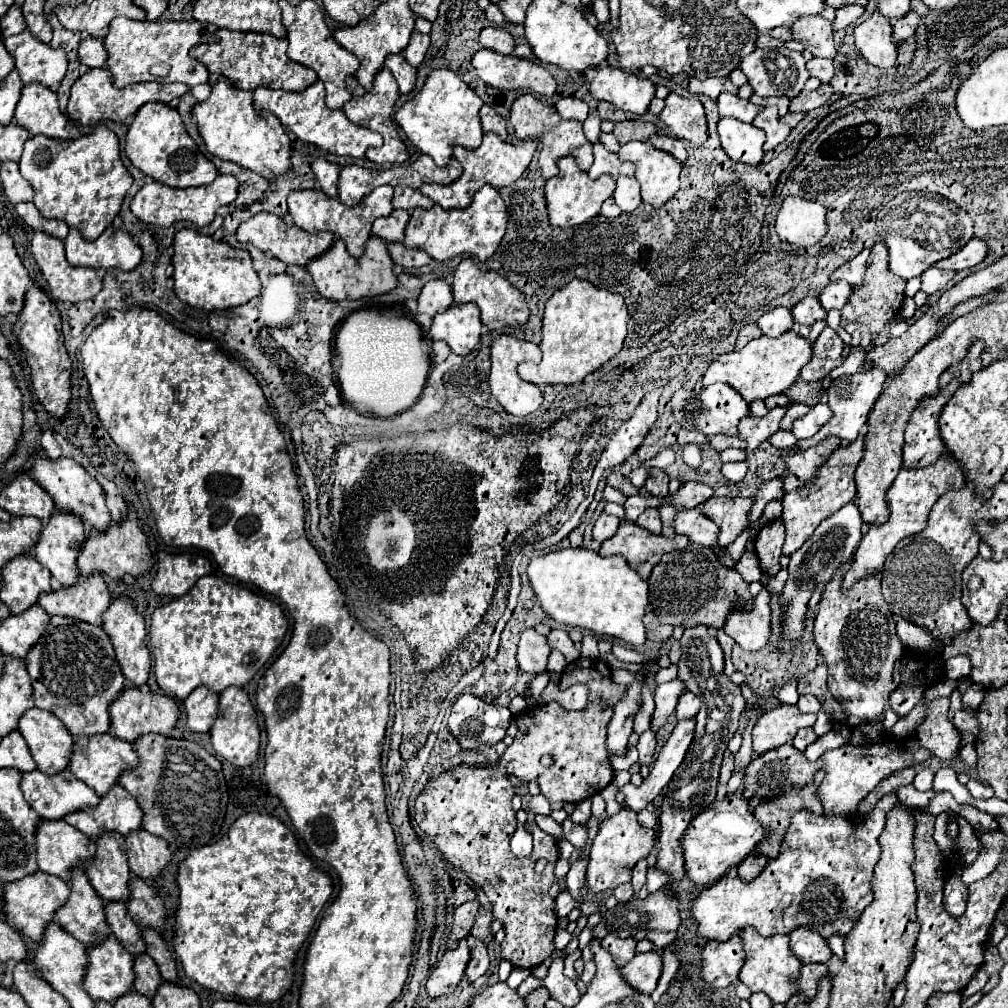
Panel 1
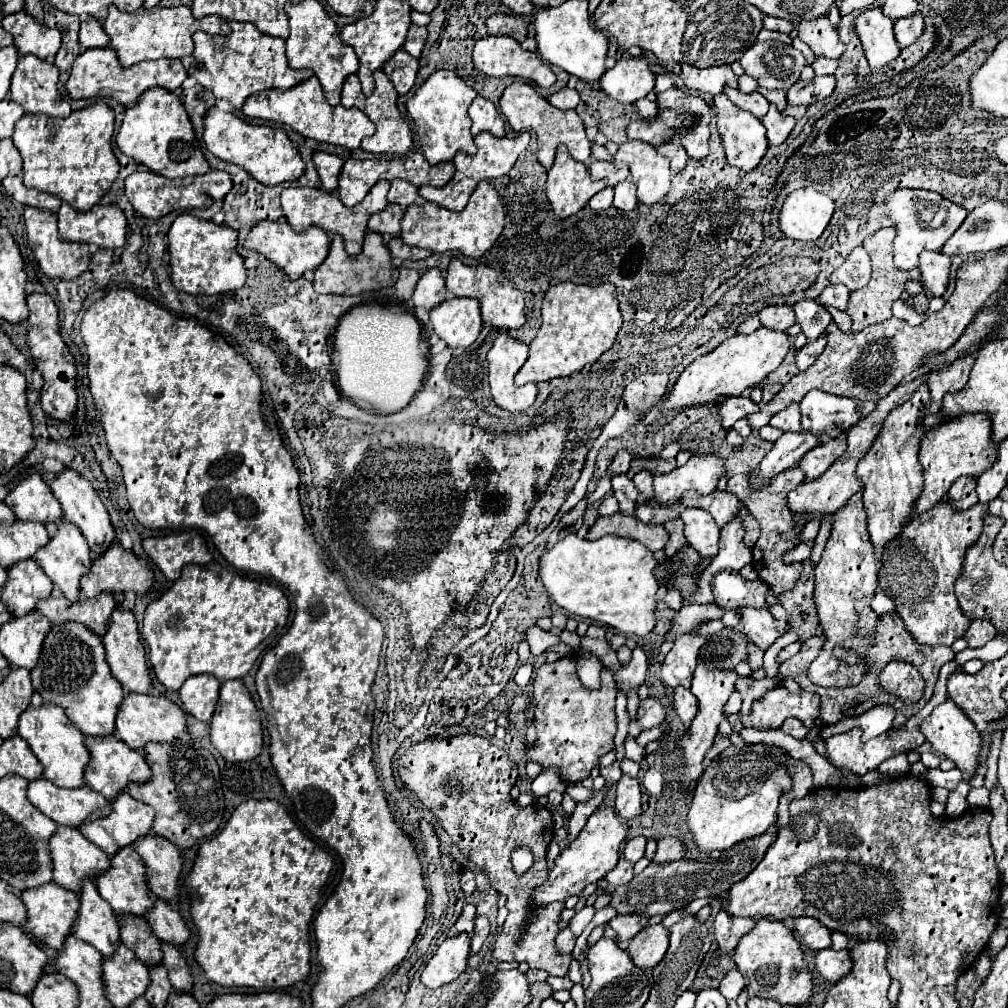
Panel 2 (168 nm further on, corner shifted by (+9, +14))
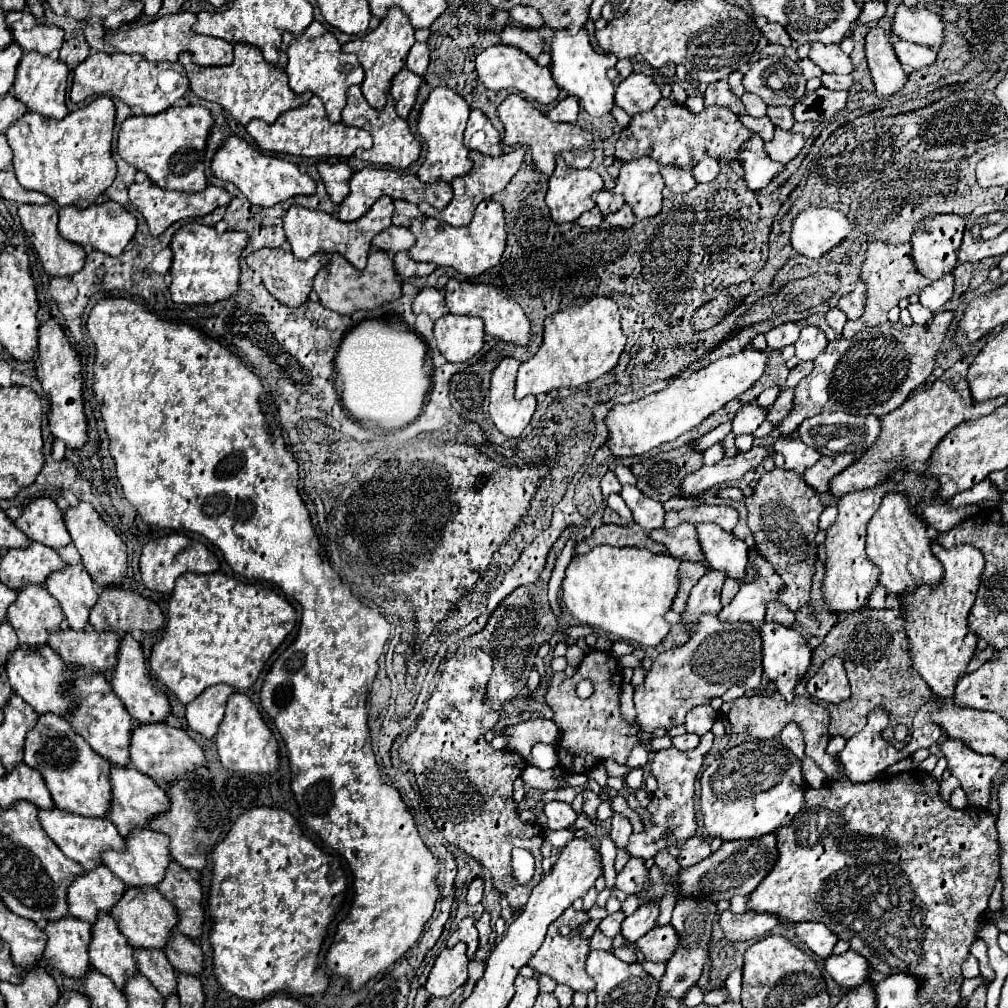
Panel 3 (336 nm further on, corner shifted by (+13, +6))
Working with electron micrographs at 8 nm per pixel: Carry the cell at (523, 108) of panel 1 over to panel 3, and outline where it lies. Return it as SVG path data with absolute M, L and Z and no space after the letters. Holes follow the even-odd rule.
M510 95L500 107L498 107L498 117L504 123L504 145L530 145L534 153L534 163L536 167L552 175L554 173L554 159L556 155L562 155L566 165L572 169L588 169L592 163L592 135L584 131L582 127L574 123L554 123L546 115L542 115L530 101L522 99L520 95Z

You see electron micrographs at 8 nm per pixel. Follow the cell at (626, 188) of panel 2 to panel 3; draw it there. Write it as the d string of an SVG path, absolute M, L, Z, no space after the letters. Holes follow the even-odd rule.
M624 205L620 211L616 211L616 213L608 215L608 217L606 217L606 221L608 221L608 223L612 223L612 225L618 225L618 227L628 229L628 227L632 227L632 225L636 223L636 217L634 217L634 213L632 213L630 205Z

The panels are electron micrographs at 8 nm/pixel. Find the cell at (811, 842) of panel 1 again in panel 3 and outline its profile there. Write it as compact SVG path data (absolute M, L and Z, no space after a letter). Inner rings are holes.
M842 767L838 769L838 775L828 779L820 789L808 789L806 791L806 805L804 809L794 817L794 821L782 829L776 831L778 835L778 851L780 857L774 865L774 869L768 873L768 877L758 885L758 889L750 895L750 911L766 911L774 913L784 921L818 921L830 927L840 939L850 941L852 949L868 959L872 969L880 975L894 975L894 973L912 973L922 979L920 989L920 1003L926 999L932 1001L946 1001L948 1005L956 1005L960 999L960 985L962 985L962 961L970 953L970 945L976 941L976 927L982 921L982 915L988 909L988 897L994 889L994 883L998 881L998 841L994 831L994 815L990 815L988 809L954 809L950 805L944 805L940 799L940 783L920 769L874 779L872 783L858 783L854 785L844 773Z

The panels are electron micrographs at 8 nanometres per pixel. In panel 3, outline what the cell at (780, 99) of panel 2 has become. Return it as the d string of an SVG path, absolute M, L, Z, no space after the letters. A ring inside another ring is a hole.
M768 107L768 117L776 127L786 129L786 131L790 131L794 125L794 117L788 107Z

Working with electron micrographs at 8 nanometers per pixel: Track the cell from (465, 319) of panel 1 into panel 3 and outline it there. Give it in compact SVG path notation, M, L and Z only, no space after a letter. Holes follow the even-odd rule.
M446 313L436 321L434 337L440 353L450 363L462 363L484 347L484 325L478 317L454 317Z

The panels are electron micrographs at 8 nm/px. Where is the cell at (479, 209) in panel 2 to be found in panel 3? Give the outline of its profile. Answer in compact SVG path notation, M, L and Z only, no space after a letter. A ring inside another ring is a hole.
M492 199L482 201L478 205L470 225L466 227L450 227L446 223L440 223L438 219L426 219L426 221L414 219L410 225L410 231L416 237L414 247L408 251L408 255L414 261L428 261L440 267L452 267L466 277L478 277L480 273L496 267L506 247L504 209L500 203Z

